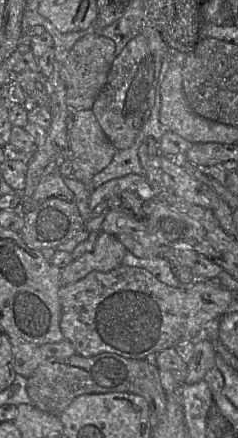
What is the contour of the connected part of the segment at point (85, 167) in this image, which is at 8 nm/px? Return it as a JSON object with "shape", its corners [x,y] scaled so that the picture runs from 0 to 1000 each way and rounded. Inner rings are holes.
{"shape":[[[382,251],[307,253],[282,313],[307,404],[382,438],[391,404],[462,374],[492,342]]]}

